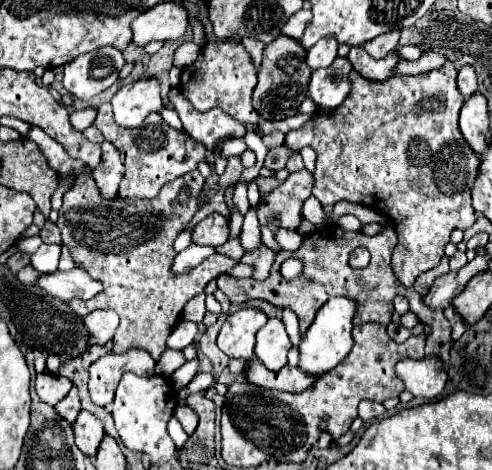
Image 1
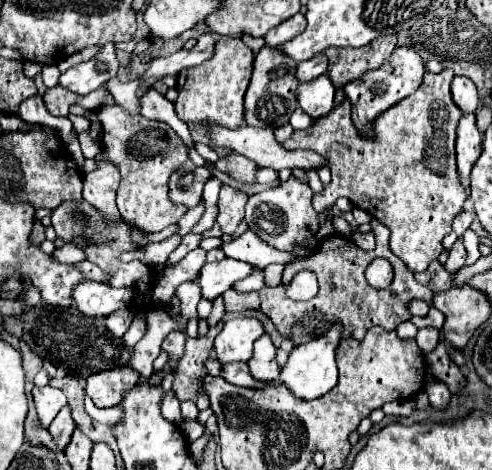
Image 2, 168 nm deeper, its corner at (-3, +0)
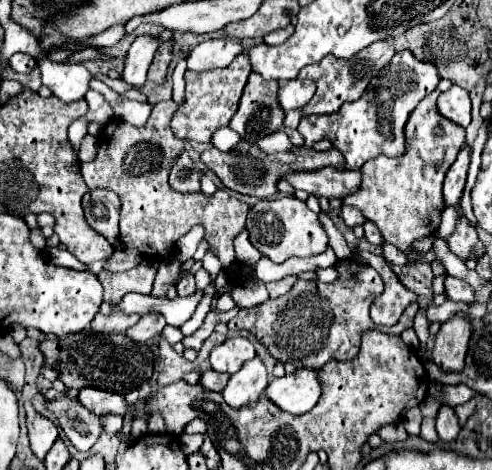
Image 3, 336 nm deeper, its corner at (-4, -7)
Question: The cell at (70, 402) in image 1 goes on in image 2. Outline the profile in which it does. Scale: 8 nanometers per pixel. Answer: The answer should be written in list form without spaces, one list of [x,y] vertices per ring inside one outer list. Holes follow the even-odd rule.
[[[65,406],[65,408],[55,416],[55,420],[51,422],[49,430],[53,432],[55,442],[59,444],[59,448],[65,448],[65,446],[69,444],[71,434],[73,434],[73,430],[75,430],[75,420],[73,420],[73,416],[71,416],[71,408],[69,408],[69,406]]]

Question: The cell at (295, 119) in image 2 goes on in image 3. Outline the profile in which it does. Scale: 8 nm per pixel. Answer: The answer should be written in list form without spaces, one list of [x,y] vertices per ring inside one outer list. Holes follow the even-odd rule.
[[[400,51],[392,57],[392,61],[388,63],[386,71],[382,75],[378,75],[374,79],[374,85],[370,83],[368,87],[372,91],[366,91],[358,101],[354,103],[346,103],[338,113],[331,115],[310,115],[304,117],[298,125],[298,131],[304,135],[306,139],[306,147],[312,147],[316,141],[322,139],[330,139],[332,145],[344,155],[344,167],[340,169],[360,169],[368,159],[374,159],[378,155],[386,155],[386,157],[400,157],[404,153],[404,125],[410,117],[410,113],[416,109],[416,105],[438,87],[440,75],[436,65],[432,63],[424,63],[418,61],[410,51]]]

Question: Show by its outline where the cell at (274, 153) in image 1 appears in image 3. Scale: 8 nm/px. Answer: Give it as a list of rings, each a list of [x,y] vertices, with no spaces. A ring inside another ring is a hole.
[[[324,167],[320,171],[298,171],[296,175],[284,177],[296,189],[308,193],[318,193],[326,199],[344,199],[360,189],[362,173],[360,171],[340,171],[336,167]]]

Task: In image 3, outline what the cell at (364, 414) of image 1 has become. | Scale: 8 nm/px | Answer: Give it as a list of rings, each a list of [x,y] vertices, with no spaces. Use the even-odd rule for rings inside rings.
[[[392,423],[392,425],[386,425],[378,431],[378,435],[388,441],[388,443],[396,443],[396,441],[406,441],[408,439],[408,433],[404,429],[402,423]]]

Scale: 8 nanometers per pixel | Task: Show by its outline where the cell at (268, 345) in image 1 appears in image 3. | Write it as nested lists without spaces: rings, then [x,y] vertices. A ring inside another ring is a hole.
[[[254,357],[248,363],[244,363],[244,367],[238,373],[230,375],[226,387],[220,393],[230,407],[238,409],[246,403],[254,403],[256,399],[260,399],[266,385],[268,385],[266,367],[258,357]]]

